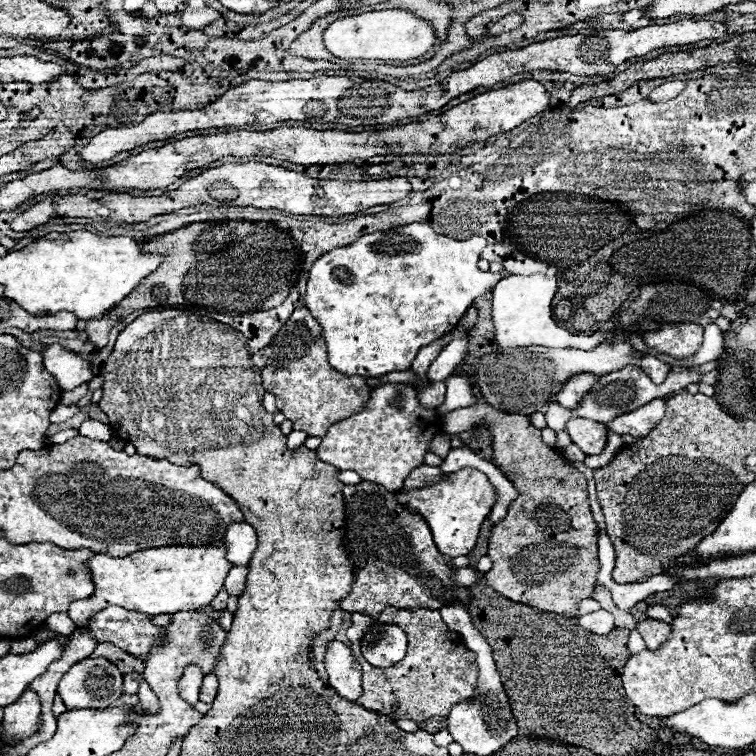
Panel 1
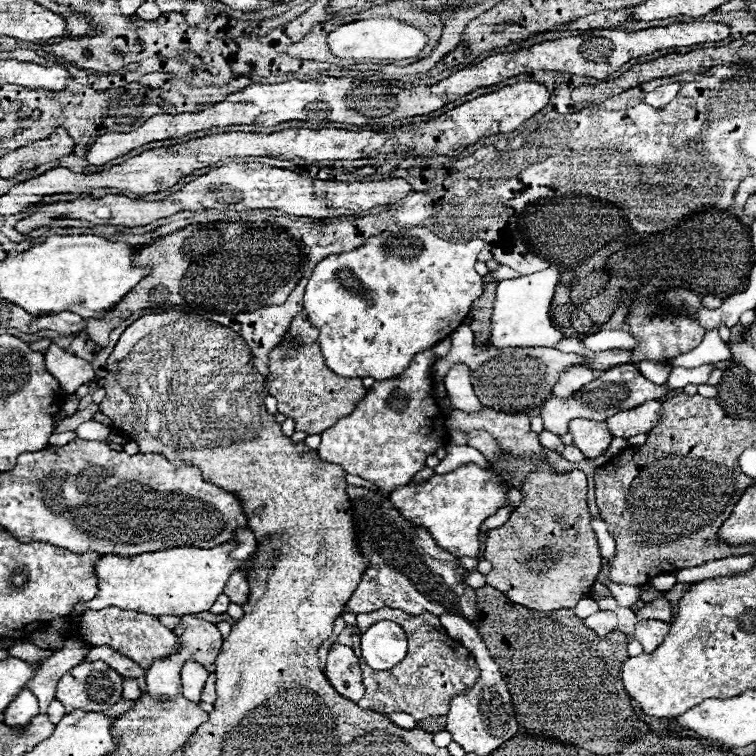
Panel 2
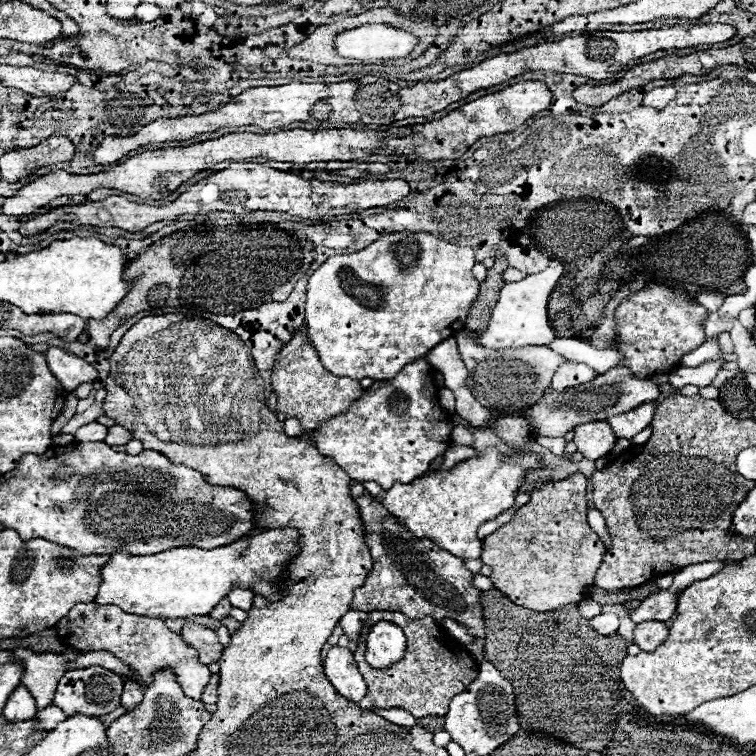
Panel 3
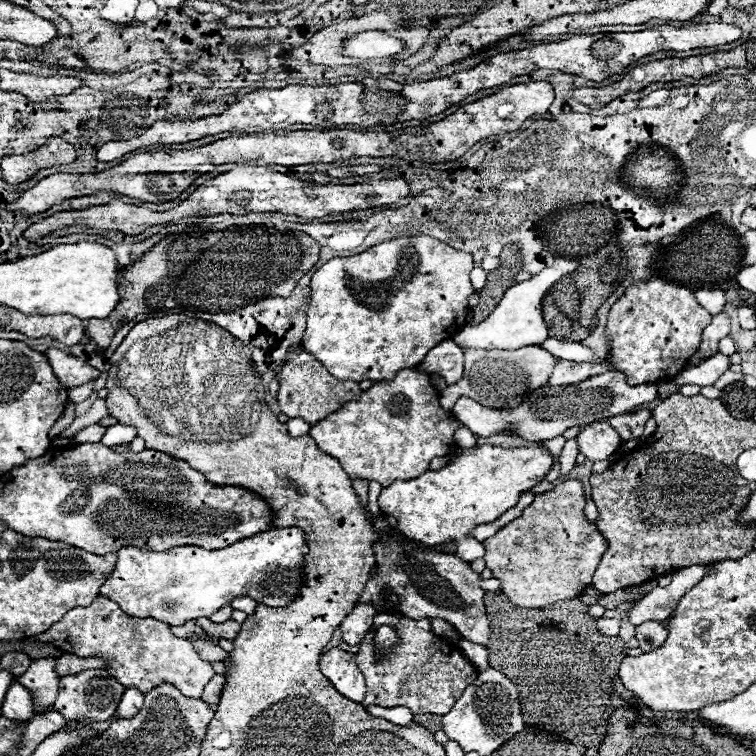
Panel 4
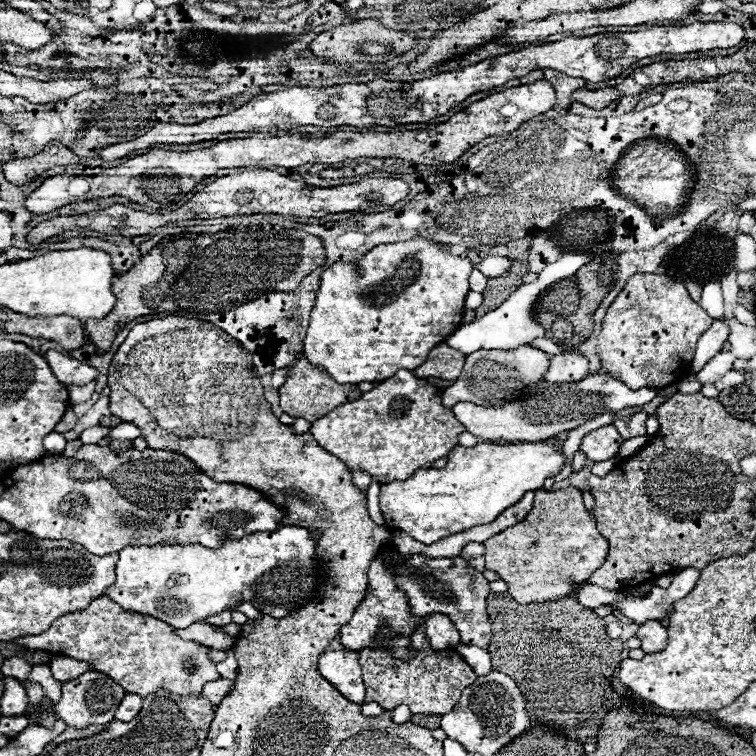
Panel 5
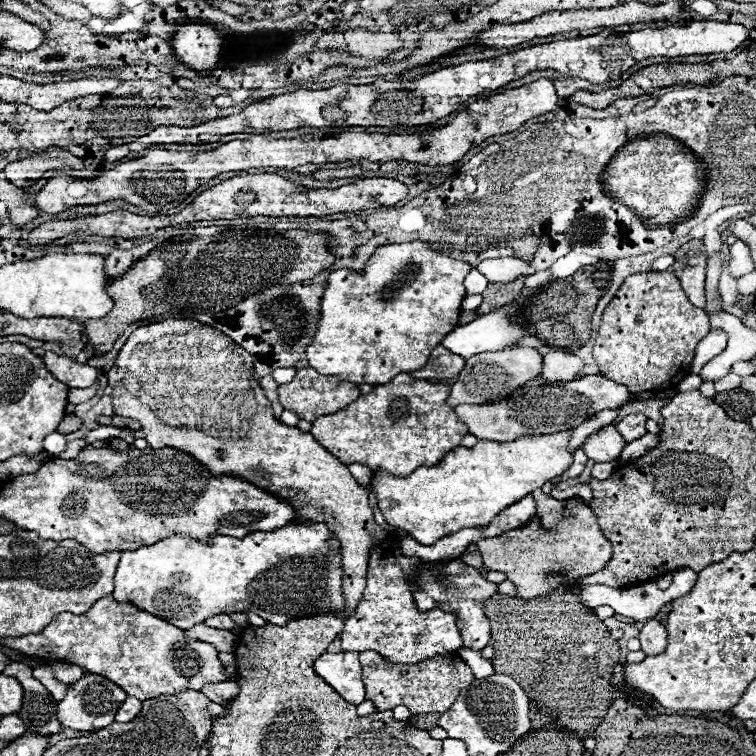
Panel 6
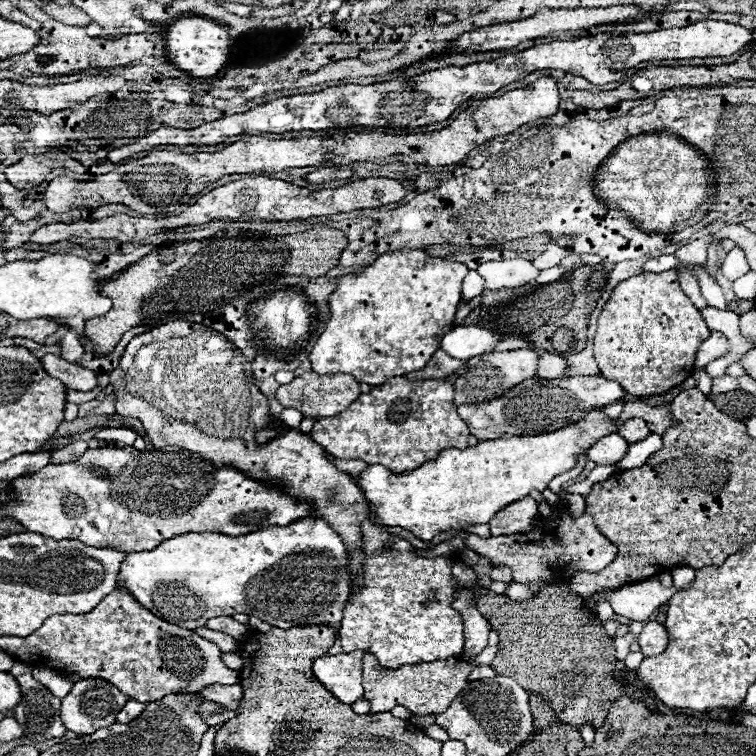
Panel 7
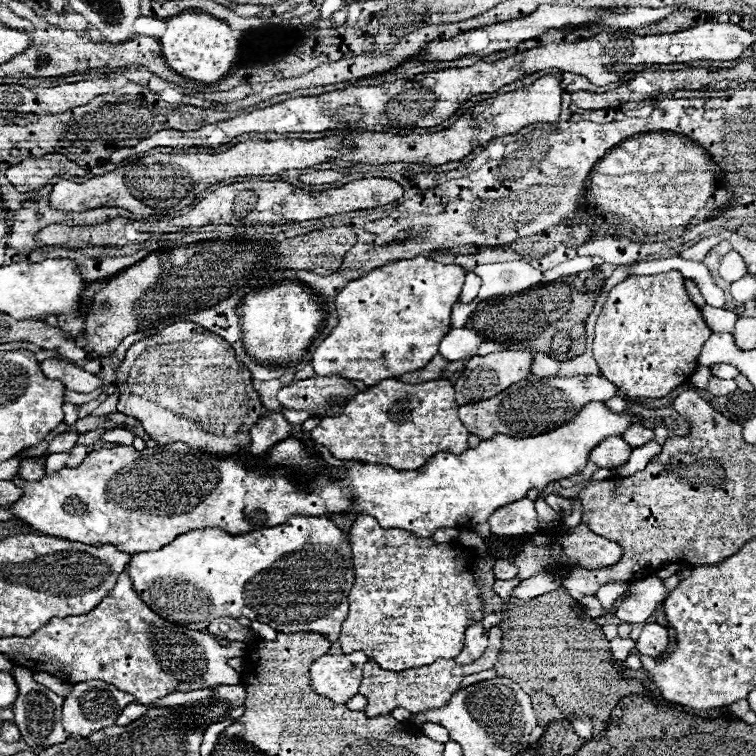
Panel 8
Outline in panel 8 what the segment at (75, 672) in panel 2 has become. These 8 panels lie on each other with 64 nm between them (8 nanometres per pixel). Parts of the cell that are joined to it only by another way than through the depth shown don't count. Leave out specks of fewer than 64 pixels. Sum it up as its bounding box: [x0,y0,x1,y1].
[62,680,136,736]

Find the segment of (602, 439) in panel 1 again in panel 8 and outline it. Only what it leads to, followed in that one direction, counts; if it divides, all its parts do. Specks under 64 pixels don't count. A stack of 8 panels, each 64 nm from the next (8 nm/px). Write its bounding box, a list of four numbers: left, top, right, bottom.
[592,436,630,468]

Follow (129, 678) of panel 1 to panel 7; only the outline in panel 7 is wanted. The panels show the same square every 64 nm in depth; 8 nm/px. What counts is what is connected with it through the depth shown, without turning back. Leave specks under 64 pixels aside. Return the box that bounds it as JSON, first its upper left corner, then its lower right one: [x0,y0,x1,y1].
[118,700,146,724]

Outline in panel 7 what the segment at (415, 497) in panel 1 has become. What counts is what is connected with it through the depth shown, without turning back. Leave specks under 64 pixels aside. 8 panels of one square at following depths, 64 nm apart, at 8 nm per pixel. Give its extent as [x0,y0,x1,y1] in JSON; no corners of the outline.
[356,410,620,542]

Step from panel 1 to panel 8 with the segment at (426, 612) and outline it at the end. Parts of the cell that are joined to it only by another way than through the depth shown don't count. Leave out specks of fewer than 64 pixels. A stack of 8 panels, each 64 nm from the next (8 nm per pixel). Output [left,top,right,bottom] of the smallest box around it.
[360,626,502,718]

